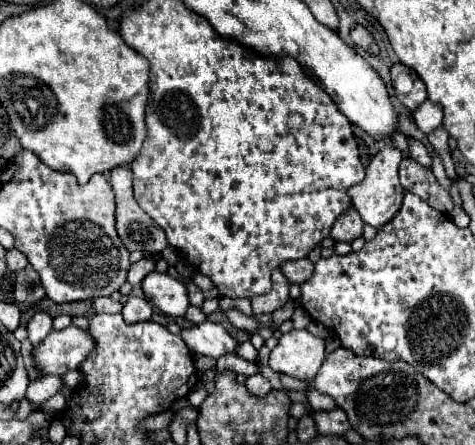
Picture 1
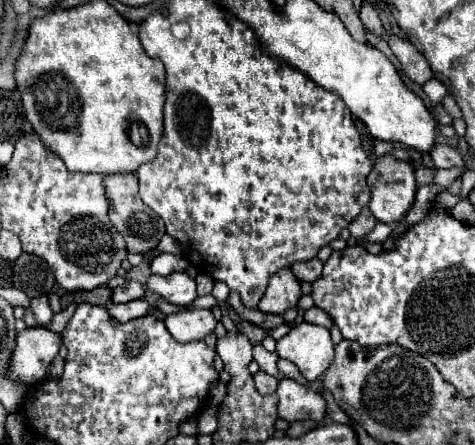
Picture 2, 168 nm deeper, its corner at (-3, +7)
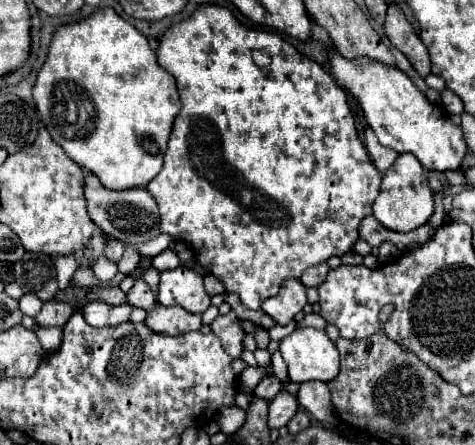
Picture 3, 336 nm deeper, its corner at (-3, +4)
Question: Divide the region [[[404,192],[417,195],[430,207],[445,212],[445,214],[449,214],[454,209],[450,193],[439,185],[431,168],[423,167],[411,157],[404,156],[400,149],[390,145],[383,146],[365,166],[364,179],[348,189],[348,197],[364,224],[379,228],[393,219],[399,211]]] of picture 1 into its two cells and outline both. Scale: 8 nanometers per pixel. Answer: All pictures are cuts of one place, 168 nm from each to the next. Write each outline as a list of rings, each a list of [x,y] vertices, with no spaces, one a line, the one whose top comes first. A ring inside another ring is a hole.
[[[390,145],[383,146],[365,166],[364,179],[348,189],[352,207],[358,211],[364,224],[379,228],[393,219],[401,208],[404,190],[399,180],[398,170],[402,159],[404,153],[400,149]]]
[[[404,156],[399,165],[398,175],[404,192],[417,195],[430,207],[445,214],[454,209],[450,193],[439,185],[430,167],[423,167],[411,157]]]

